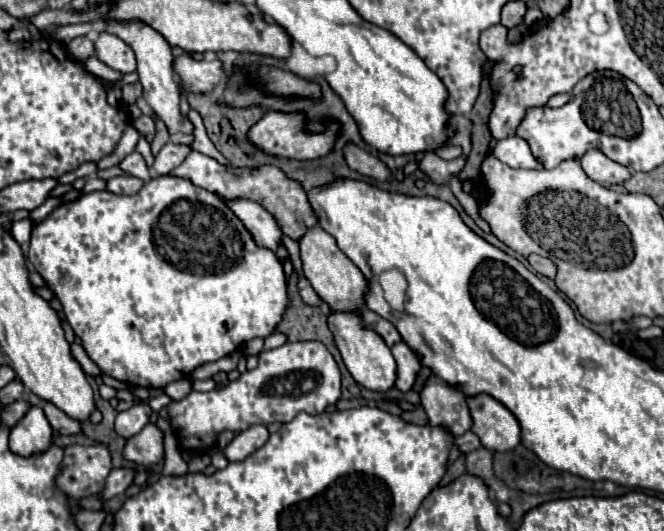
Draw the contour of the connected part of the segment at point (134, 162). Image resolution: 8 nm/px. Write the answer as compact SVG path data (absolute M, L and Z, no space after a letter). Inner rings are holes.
M132 152L130 156L126 156L122 162L120 162L122 170L126 174L132 174L136 178L142 178L142 180L150 180L150 172L148 172L148 166L144 162L144 158L138 154L138 152Z

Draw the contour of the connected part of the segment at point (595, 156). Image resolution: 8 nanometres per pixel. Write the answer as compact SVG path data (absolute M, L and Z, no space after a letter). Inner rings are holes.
M590 148L580 158L580 164L582 164L582 170L600 184L622 184L630 176L630 170L626 166L610 160L596 148Z

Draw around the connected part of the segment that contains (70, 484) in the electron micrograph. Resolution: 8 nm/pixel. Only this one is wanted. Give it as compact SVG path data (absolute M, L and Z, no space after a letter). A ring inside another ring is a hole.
M68 446L64 448L64 460L56 476L56 486L70 498L78 500L84 496L100 494L104 480L112 470L110 454L104 446Z

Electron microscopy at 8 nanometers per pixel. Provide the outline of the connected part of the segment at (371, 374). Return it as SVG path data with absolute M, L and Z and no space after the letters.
M332 312L328 324L334 332L334 338L336 338L336 344L340 348L340 354L342 354L342 360L348 368L348 372L352 374L352 378L372 390L372 392L388 392L394 388L394 382L396 382L396 362L394 362L394 356L390 352L390 348L384 344L384 340L376 334L376 332L370 332L370 330L364 330L362 322L358 320L356 316L358 312Z

